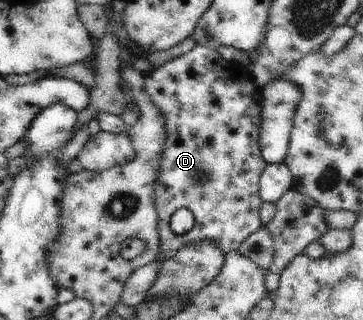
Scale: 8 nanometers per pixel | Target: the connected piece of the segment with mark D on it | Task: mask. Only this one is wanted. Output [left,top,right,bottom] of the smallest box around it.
[145,44,268,264]

